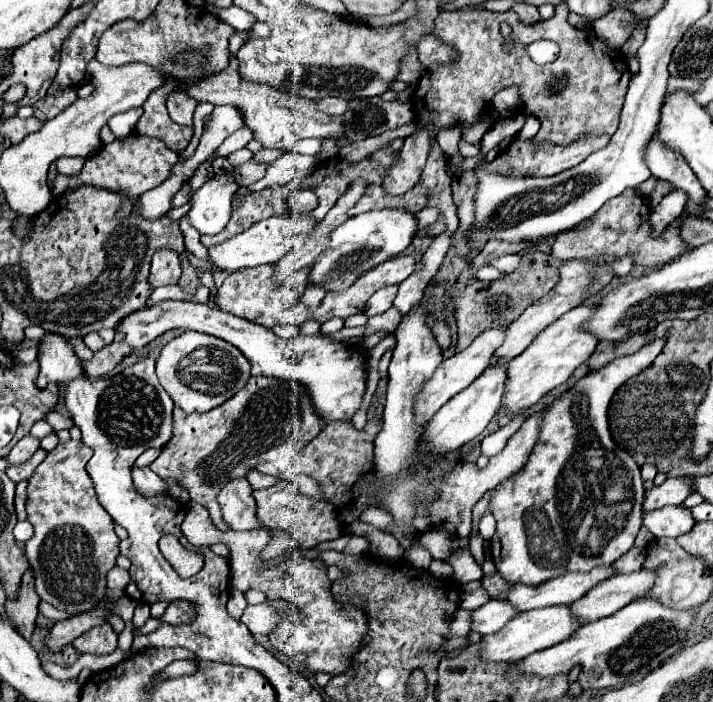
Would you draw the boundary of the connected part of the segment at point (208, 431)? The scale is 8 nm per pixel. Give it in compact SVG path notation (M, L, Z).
M250 376L248 384L232 396L232 400L226 400L210 412L184 414L176 406L172 426L174 432L170 442L162 448L162 454L150 468L160 478L178 478L190 492L190 498L210 510L212 524L218 530L230 530L216 504L220 484L236 476L246 476L254 464L270 458L268 454L274 446L284 446L286 442L288 448L302 450L324 428L324 420L316 414L304 384L268 376Z

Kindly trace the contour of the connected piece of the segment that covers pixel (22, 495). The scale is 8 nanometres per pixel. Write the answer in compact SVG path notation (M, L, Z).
M20 482L16 486L16 514L18 514L18 520L26 520L26 482Z

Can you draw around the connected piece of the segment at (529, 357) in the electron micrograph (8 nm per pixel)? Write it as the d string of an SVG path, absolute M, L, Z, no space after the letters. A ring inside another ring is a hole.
M590 304L572 308L570 312L560 316L552 326L542 330L520 356L508 362L508 376L504 382L500 414L508 414L508 412L520 414L532 408L544 394L564 384L572 376L572 372L592 356L598 340L590 332L580 332L580 324L582 320L588 320L588 316L592 314L592 308L594 306Z

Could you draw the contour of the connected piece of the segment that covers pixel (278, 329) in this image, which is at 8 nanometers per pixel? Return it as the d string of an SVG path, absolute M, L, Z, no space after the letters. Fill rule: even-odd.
M276 325L271 330L283 339L291 339L299 334L299 327L292 325Z

